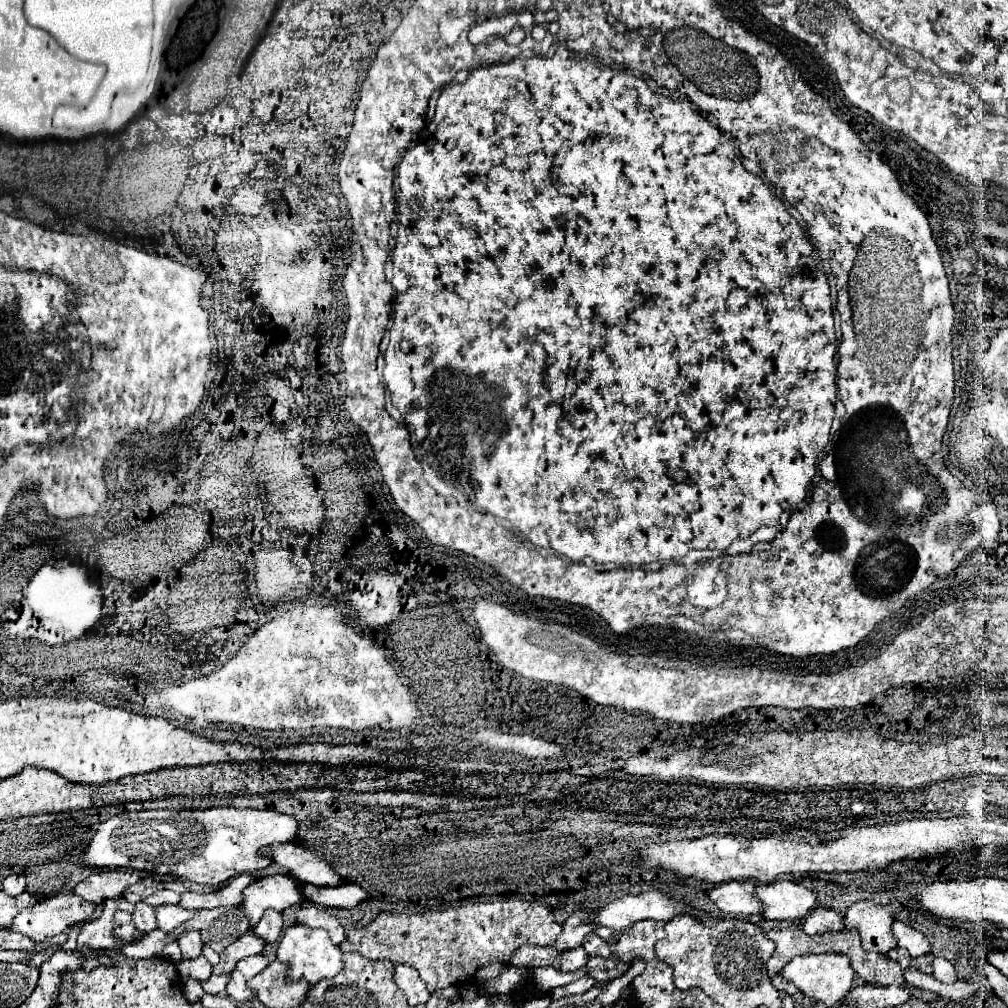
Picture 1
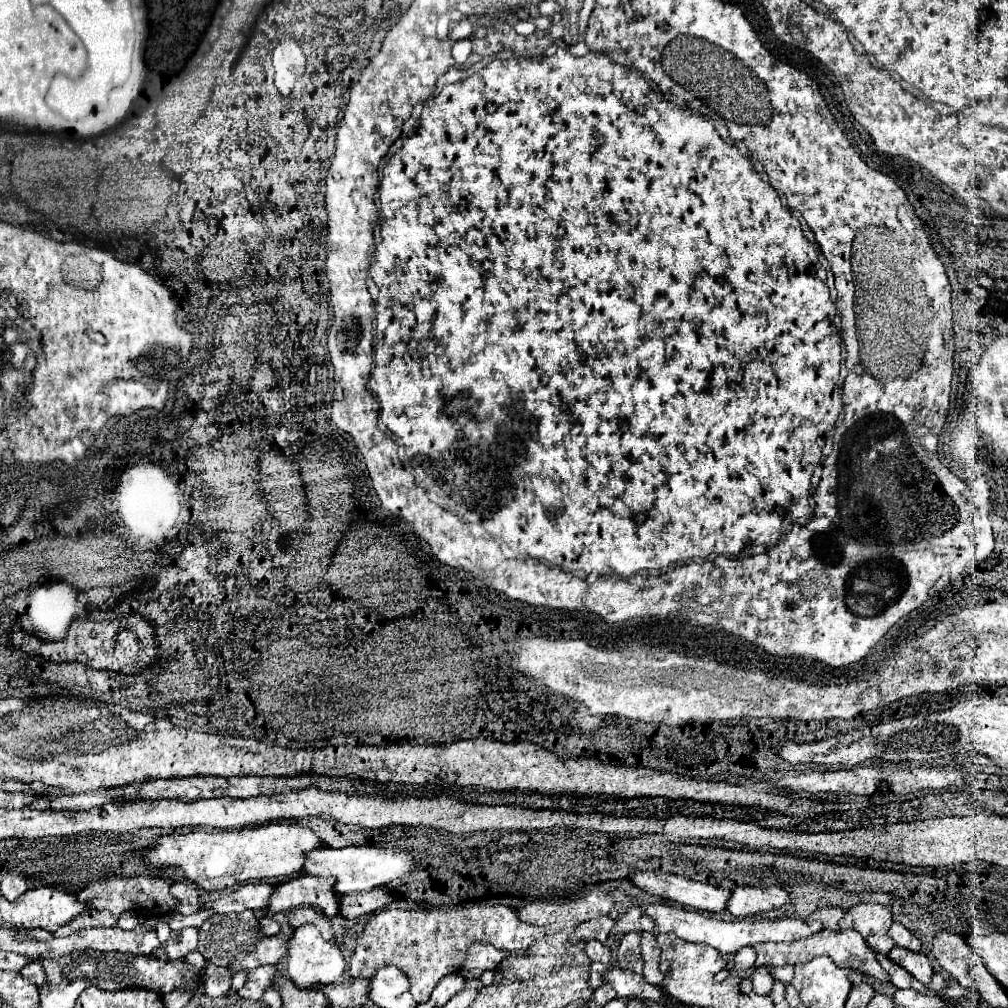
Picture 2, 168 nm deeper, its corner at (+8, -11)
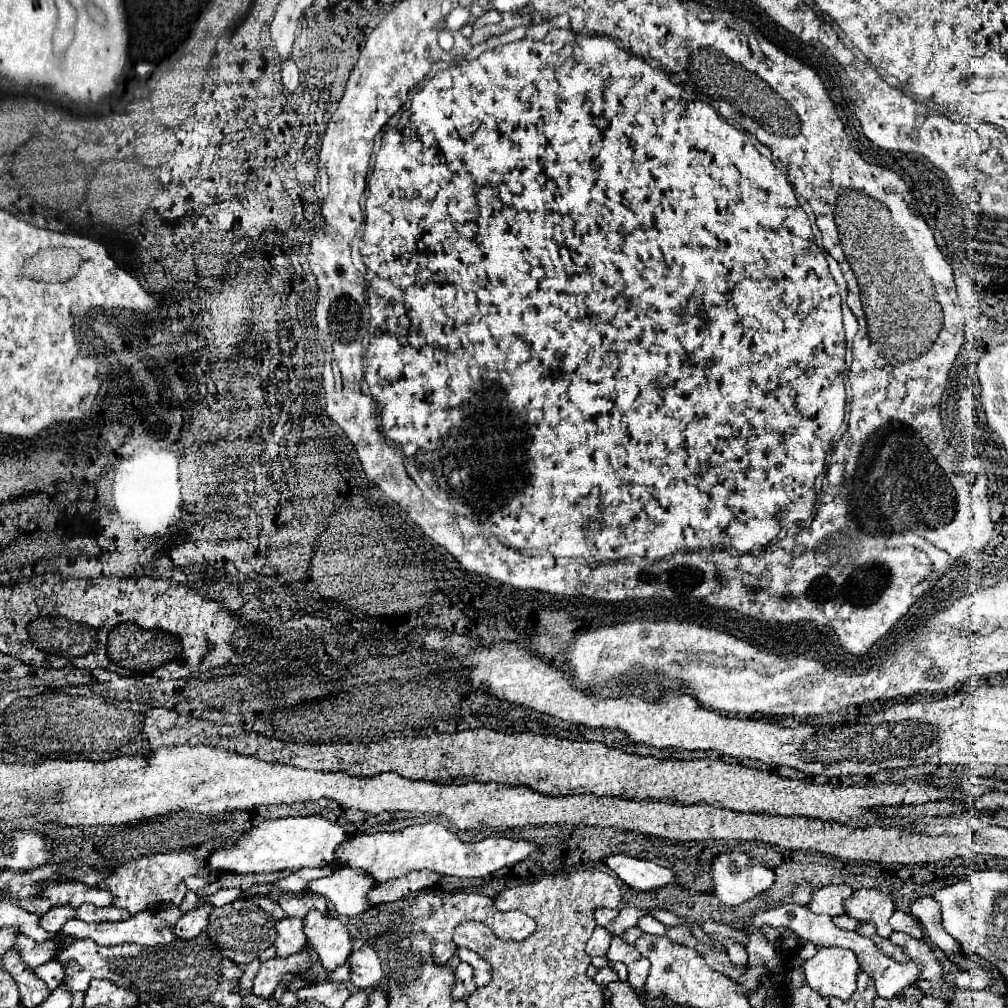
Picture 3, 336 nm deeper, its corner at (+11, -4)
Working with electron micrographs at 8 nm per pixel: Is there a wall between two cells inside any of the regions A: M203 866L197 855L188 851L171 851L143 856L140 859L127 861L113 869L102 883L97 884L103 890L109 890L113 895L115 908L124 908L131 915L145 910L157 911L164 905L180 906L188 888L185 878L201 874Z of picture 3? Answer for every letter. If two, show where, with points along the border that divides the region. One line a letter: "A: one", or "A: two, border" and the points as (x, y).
A: one

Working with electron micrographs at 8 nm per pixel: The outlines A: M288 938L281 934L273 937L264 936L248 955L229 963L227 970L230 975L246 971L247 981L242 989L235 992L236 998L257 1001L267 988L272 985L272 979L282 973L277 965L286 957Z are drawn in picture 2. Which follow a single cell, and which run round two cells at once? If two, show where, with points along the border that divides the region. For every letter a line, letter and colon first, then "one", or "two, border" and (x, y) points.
A: two, border (276, 966), (274, 964), (265, 964), (253, 968), (248, 973)

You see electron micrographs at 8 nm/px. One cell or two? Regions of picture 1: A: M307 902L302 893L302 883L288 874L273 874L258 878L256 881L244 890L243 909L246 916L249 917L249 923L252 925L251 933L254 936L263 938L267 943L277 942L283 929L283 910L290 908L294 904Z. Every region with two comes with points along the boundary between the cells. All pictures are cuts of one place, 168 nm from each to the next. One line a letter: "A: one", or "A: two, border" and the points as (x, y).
A: two, border (282, 912), (269, 908), (253, 927)

